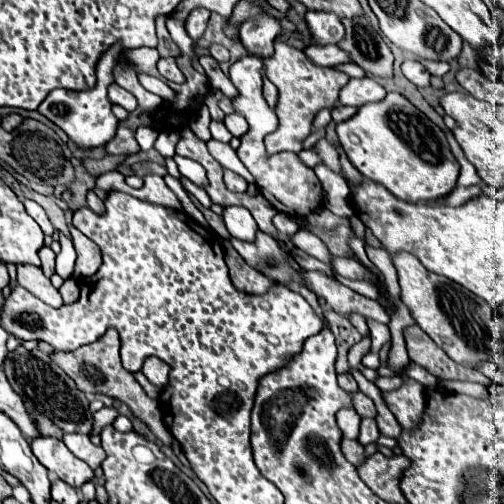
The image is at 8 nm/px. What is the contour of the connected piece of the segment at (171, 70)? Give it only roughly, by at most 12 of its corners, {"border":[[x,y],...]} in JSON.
{"border":[[175,57],[161,58],[158,70],[167,81],[183,83]]}

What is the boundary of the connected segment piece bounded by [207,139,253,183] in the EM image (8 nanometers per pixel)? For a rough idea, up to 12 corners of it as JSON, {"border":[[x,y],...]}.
{"border":[[209,139],[207,147],[225,169],[235,171],[247,183],[251,173],[239,161],[229,143]]}

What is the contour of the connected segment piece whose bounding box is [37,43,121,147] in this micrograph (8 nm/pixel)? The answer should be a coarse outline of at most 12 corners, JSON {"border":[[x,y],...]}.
{"border":[[121,45],[97,63],[97,87],[53,89],[37,109],[81,147],[107,143]]}

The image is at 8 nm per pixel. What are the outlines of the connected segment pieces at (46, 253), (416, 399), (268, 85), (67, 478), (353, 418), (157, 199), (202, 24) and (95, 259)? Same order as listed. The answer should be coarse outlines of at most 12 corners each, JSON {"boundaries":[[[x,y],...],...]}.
{"boundaries":[[[41,247],[41,269],[45,277],[55,273],[55,253],[51,247]],[[413,379],[385,393],[399,425],[417,429],[425,411],[425,387]],[[263,77],[263,95],[271,107],[277,105],[277,87]],[[39,435],[31,449],[49,471],[81,487],[93,469],[57,437]],[[342,408],[336,421],[343,438],[358,438],[361,417]],[[147,175],[131,195],[163,207],[183,211],[177,195],[163,177]],[[197,8],[185,21],[193,41],[203,35],[210,11]],[[69,229],[77,249],[75,277],[89,277],[101,267],[97,245],[79,229]]]}

